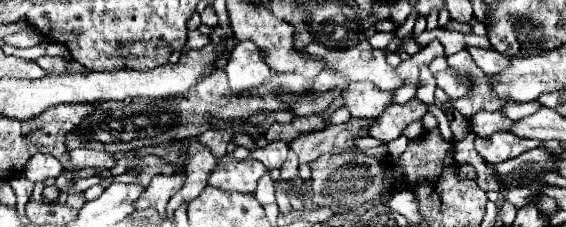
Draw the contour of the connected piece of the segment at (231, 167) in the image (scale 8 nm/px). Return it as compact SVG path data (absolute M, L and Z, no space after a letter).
M231 156L219 158L217 166L209 172L207 182L215 188L221 188L225 192L243 192L253 194L257 188L259 178L265 174L265 164L253 158L247 160L235 160Z

